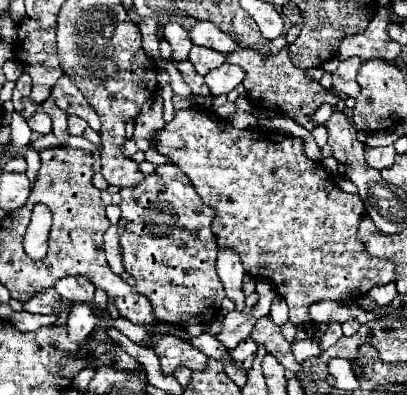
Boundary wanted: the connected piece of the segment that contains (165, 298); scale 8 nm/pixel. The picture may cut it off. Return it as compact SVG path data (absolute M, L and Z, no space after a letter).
M170 163L160 165L132 189L122 189L120 195L122 215L118 221L118 235L122 263L136 279L134 289L152 303L154 317L180 329L212 323L226 297L222 281L214 269L214 209L198 197L194 185L190 185L190 179L178 169L178 165Z

